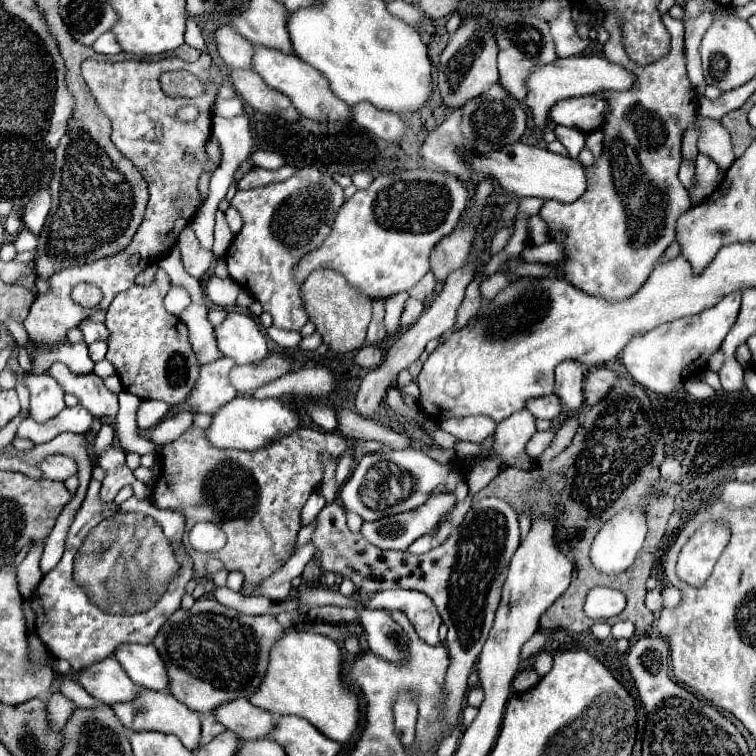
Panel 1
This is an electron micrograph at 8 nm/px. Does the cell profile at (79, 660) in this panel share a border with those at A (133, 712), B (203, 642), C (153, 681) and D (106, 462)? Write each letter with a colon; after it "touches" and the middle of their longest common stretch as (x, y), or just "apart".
A: apart
B: touches (164, 623)
C: touches (131, 643)
D: touches (99, 492)

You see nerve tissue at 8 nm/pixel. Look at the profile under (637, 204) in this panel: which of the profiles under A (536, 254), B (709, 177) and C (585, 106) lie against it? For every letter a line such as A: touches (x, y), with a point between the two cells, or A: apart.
A: touches (564, 249)
B: touches (689, 197)
C: touches (608, 109)

